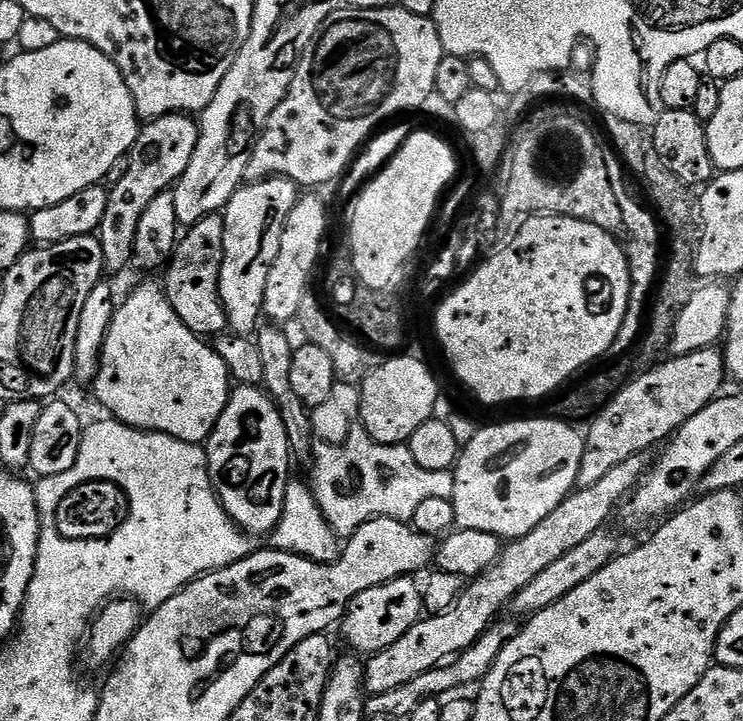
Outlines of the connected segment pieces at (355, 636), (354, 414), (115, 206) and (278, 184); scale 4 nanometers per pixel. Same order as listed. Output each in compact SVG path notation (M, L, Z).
M401 578L391 580L382 586L374 586L370 590L362 590L358 598L348 604L348 611L339 625L338 632L344 635L351 651L356 654L371 654L386 650L386 646L394 646L410 626L414 626L422 618L424 598L415 579Z
M335 384L330 390L330 398L326 398L326 402L322 402L322 406L311 409L312 413L312 459L310 467L312 467L312 480L310 479L310 487L316 493L316 500L320 504L322 514L326 518L328 525L332 527L332 533L337 538L347 538L353 536L366 521L374 516L385 516L386 518L394 518L395 520L407 521L410 516L410 506L415 506L418 502L426 502L426 498L446 498L451 500L454 494L454 478L451 471L443 472L442 470L422 470L422 466L418 466L418 462L414 462L414 454L410 454L407 443L402 444L377 444L374 438L370 438L370 434L366 430L366 426L360 417L360 389L354 384Z
M183 112L147 121L141 127L128 153L130 170L122 174L122 182L111 185L106 210L102 213L98 229L105 273L119 274L133 263L134 238L138 238L138 222L142 222L146 206L150 206L158 194L175 188L182 174L186 174L186 166L190 166L190 158L194 158L194 146L198 146L199 137L199 123Z
M269 178L245 183L223 209L224 261L220 271L220 297L226 310L228 328L235 335L255 333L261 323L266 278L270 278L270 266L274 266L274 258L278 258L282 230L297 199L298 188L291 180Z

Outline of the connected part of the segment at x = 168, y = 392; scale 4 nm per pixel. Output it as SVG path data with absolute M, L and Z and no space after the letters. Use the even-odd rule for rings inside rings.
M144 282L134 289L122 307L116 309L106 334L100 355L100 368L96 371L94 389L96 400L121 424L142 428L146 432L161 432L182 442L203 445L215 424L226 410L230 395L230 377L226 362L211 343L196 336L184 325L182 318L170 306L168 296L159 283Z

